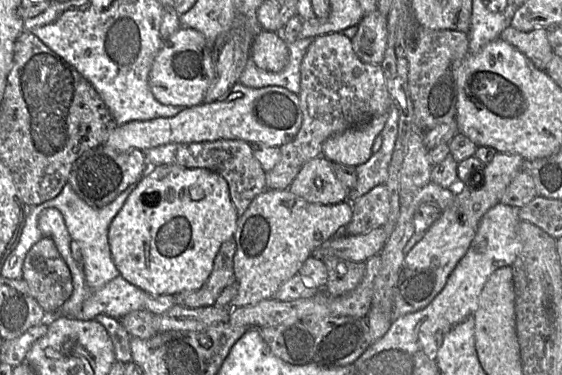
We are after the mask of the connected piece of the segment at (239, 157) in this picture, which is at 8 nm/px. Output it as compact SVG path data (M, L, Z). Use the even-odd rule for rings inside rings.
M216 140L180 144L175 156L175 163L185 168L205 168L220 174L228 183L231 200L238 216L242 216L252 200L267 190L266 172L255 158L251 144L243 140Z

